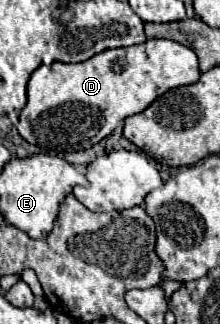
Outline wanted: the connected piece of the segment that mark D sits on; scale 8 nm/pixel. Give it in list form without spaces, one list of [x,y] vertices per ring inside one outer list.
[[[147,40],[129,48],[113,48],[79,64],[53,62],[51,66],[39,66],[27,84],[27,106],[19,114],[17,130],[29,142],[53,154],[65,154],[85,150],[107,138],[119,122],[143,112],[153,100],[171,88],[195,84],[199,80],[197,54],[175,40]]]

